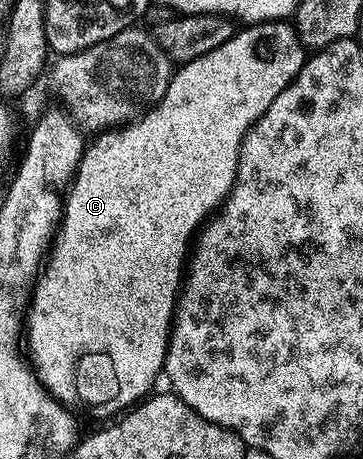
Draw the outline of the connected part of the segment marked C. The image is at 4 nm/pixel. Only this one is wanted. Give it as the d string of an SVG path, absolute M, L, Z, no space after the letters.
M273 22L241 27L230 38L230 42L222 42L222 46L210 50L210 54L202 54L202 58L194 58L189 64L179 65L172 73L166 94L143 115L123 126L101 131L97 135L100 137L93 144L91 141L85 147L80 167L76 169L76 175L67 189L66 199L62 204L58 231L50 244L46 263L34 281L34 287L30 292L30 303L26 308L26 352L28 344L28 352L32 355L30 364L36 378L53 399L72 410L76 410L76 407L81 404L82 407L89 408L96 416L112 418L139 404L155 389L152 387L155 386L156 379L161 379L164 371L168 340L174 325L182 285L186 280L186 265L190 260L190 249L193 247L194 237L201 231L205 221L223 205L228 198L228 193L232 191L236 182L240 147L244 136L256 125L258 118L262 118L262 114L270 110L270 102L274 102L274 98L278 98L278 94L282 94L282 90L290 86L290 82L302 70L305 59L306 49L300 43L300 36L291 23Z

